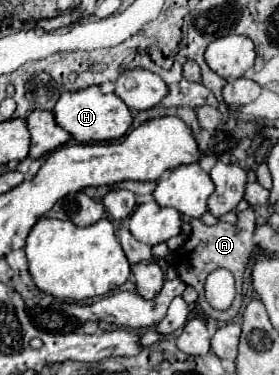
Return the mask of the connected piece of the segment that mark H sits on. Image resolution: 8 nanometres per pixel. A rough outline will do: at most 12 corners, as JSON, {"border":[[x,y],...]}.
{"border":[[63,93],[55,123],[77,143],[121,139],[133,121],[115,93]]}

